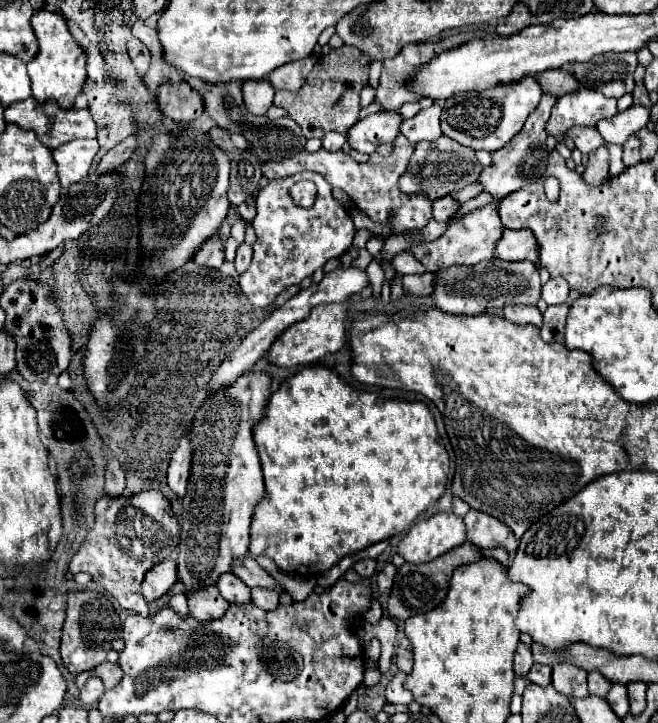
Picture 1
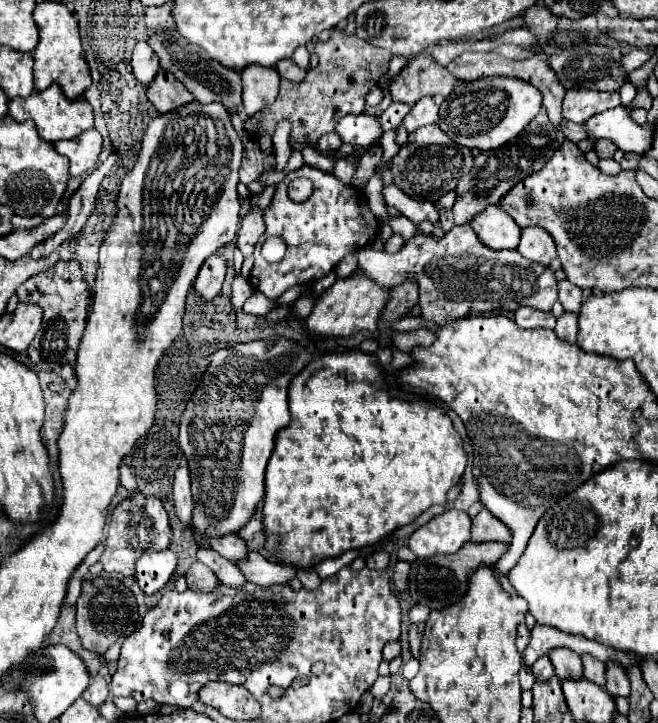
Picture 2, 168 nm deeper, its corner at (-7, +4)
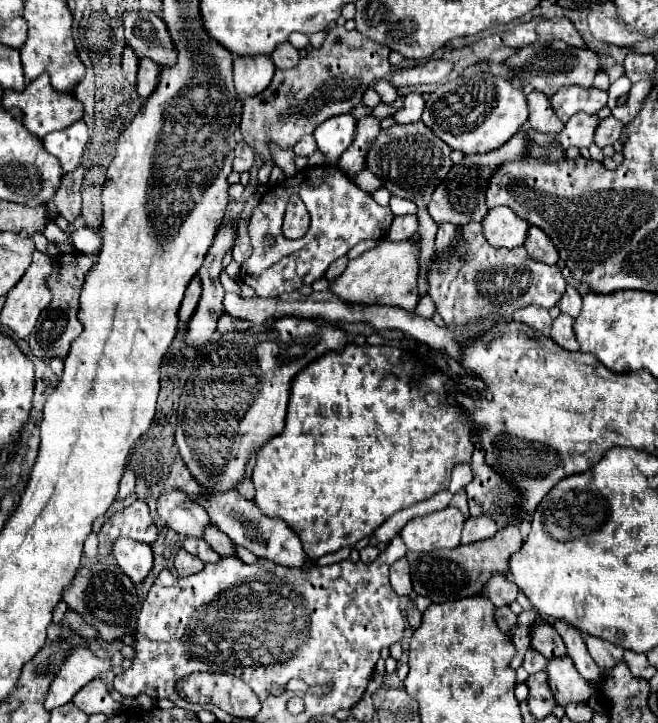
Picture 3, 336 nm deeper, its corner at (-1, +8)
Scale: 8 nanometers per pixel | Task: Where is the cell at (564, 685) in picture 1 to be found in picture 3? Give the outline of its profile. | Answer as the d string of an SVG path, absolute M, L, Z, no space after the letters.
M549 623L535 625L535 629L531 633L531 647L535 651L539 651L545 659L555 659L555 657L567 655L567 649L565 649L565 643L561 641L561 635Z

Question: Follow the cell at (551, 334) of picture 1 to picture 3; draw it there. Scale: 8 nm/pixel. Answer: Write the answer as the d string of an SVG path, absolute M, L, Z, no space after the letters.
M561 313L555 321L553 321L553 329L551 329L551 339L561 345L567 351L579 351L579 343L575 339L573 333L573 317Z

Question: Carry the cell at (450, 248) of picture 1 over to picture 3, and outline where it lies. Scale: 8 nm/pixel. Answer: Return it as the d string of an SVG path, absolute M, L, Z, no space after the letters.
M509 207L489 209L481 221L485 239L493 247L521 247L529 229L529 223L517 217Z

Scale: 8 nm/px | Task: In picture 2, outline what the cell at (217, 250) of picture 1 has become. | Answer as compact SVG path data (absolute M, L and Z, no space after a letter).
M215 253L203 263L195 281L195 291L203 301L211 301L213 297L219 295L225 271L227 271L227 259L223 255Z

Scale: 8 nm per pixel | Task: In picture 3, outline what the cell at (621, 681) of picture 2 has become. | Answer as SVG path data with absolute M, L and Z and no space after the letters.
M587 637L587 649L603 673L613 669L613 665L617 665L617 661L623 659L621 647L597 637Z

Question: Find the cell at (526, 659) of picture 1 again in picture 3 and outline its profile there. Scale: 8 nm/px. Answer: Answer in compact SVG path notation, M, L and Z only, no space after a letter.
M497 607L497 625L503 633L509 633L513 625L517 623L517 615L511 611L511 607Z

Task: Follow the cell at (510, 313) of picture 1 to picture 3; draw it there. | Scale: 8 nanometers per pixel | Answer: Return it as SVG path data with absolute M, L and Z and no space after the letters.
M529 305L525 309L519 309L517 313L513 313L515 321L527 323L529 327L537 329L539 333L543 333L545 337L549 337L549 329L551 329L551 315L547 309L541 309L537 305Z

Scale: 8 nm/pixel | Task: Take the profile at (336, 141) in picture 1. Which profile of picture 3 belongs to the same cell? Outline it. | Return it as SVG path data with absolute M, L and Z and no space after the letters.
M309 135L309 137L303 137L303 139L293 147L293 153L295 153L295 155L305 155L305 157L309 157L309 155L313 155L315 149L317 149L317 143L315 143L313 137Z

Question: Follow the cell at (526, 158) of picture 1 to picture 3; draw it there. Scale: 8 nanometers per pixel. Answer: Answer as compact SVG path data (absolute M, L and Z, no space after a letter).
M527 129L517 131L501 149L493 149L493 153L473 153L465 155L465 159L459 165L453 165L453 169L447 173L449 177L443 179L429 203L429 215L435 219L435 223L453 223L453 225L467 225L469 221L481 221L483 215L487 213L487 203L485 203L485 189L489 187L489 177L505 163L505 161L517 161L523 159L527 151Z

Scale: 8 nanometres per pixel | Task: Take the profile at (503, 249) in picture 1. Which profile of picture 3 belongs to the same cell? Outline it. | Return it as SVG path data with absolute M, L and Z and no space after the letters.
M529 227L529 237L525 239L523 247L527 249L529 257L533 257L535 261L543 261L543 263L555 265L557 259L559 259L559 253L553 247L551 239L539 227Z

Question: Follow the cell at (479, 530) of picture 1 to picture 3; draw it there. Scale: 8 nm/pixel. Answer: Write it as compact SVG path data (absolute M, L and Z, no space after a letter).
M487 515L469 517L465 521L465 527L463 527L461 545L475 543L475 541L483 541L483 539L491 539L497 531L499 531L499 527L497 527L497 523L491 517L487 517Z

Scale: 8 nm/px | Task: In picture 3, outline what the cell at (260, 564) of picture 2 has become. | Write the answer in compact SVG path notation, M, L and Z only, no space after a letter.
M215 525L209 527L209 535L203 535L203 539L221 555L221 557L237 557L237 549L235 545L231 543L231 539L221 533Z

